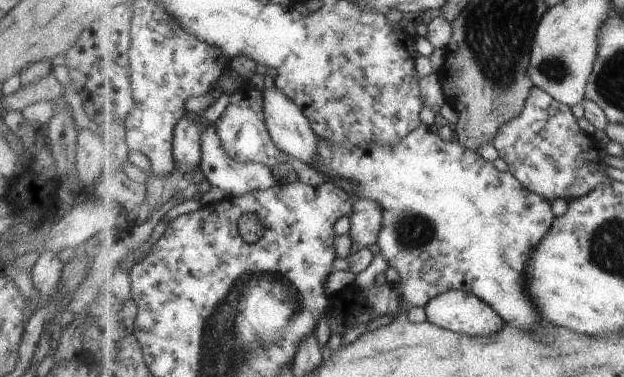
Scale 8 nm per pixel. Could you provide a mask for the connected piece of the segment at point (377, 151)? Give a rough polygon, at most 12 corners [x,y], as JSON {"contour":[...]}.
{"contour":[[423,122],[319,136],[317,171],[383,207],[402,314],[454,289],[544,325],[525,270],[556,216]]}

